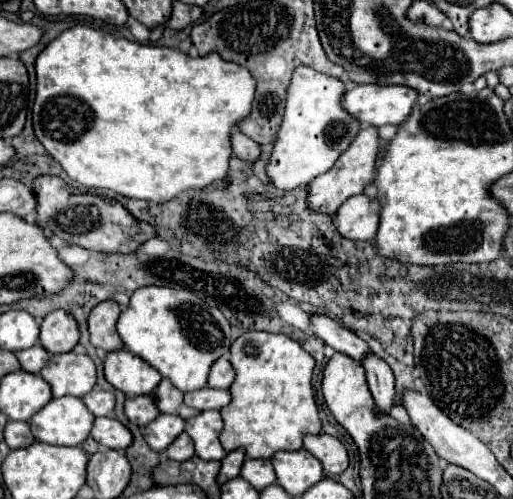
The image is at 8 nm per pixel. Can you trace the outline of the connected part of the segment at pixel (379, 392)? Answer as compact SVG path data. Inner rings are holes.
M375 353L365 355L361 365L365 369L367 383L369 383L371 395L377 401L377 407L381 411L389 411L391 405L393 405L393 397L395 397L395 377L393 377L393 371Z

